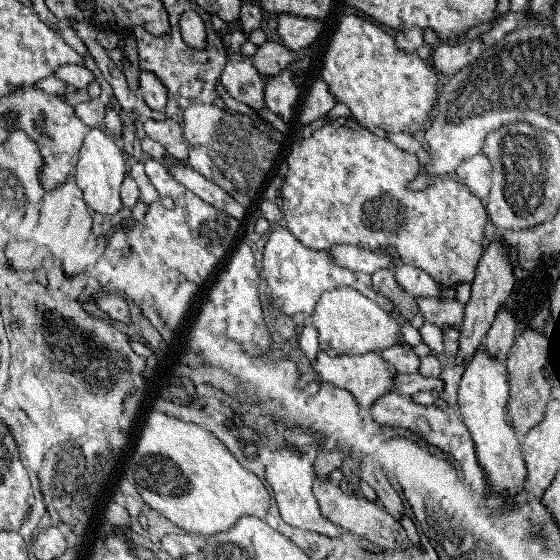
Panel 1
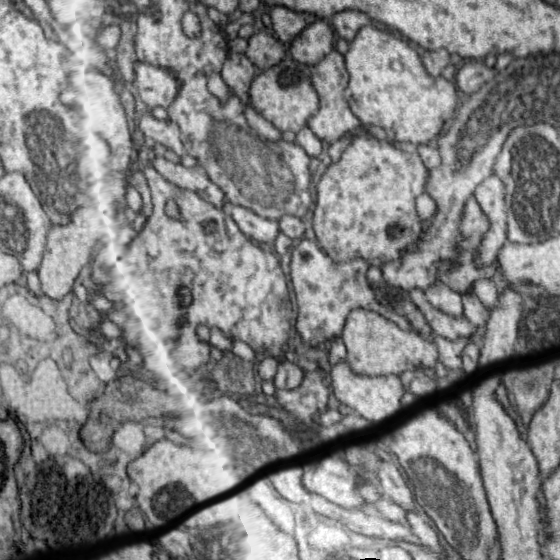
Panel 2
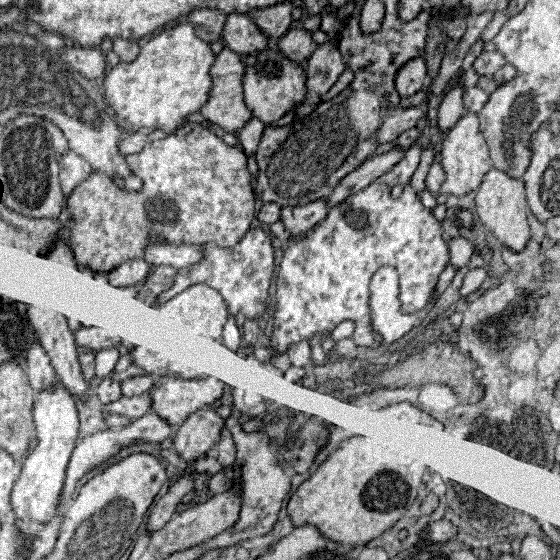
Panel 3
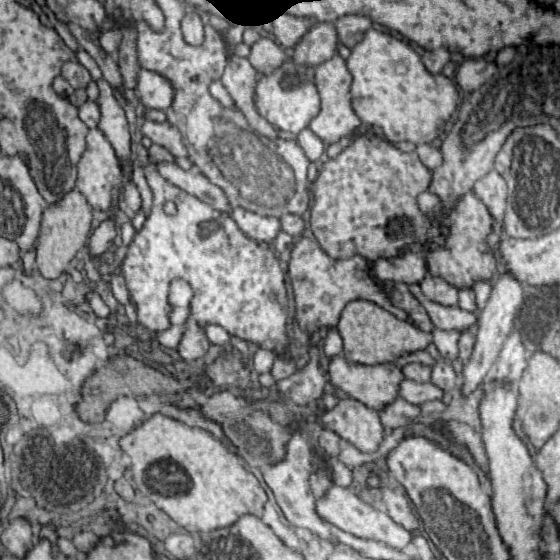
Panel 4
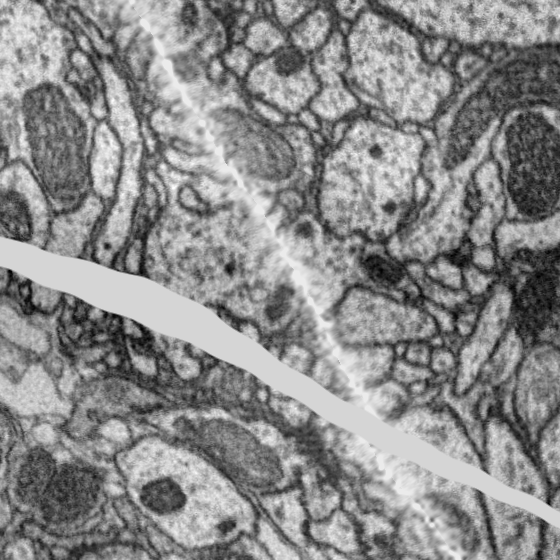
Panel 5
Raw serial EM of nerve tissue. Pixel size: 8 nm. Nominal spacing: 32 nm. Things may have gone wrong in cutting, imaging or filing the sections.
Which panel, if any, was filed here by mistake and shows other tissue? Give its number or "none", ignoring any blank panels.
none

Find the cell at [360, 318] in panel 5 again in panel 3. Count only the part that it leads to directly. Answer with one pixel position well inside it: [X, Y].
[193, 320]

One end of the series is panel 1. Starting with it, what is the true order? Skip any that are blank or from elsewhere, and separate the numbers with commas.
1, 3, 4, 2, 5

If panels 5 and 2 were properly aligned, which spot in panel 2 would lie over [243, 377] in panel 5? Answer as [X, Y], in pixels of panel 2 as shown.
[248, 367]

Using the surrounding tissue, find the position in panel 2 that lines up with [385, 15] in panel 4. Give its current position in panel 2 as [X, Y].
[384, 11]

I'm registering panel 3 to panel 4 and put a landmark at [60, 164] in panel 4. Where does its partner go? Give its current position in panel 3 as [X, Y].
[505, 146]

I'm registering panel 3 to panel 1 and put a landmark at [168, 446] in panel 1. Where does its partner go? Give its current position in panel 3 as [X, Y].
[376, 461]

